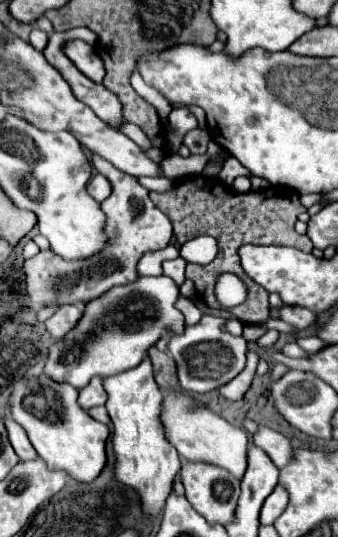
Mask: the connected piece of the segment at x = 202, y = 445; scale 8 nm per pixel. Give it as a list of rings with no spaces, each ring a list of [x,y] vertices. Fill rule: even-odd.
[[[163,390],[161,404],[161,426],[165,430],[167,442],[179,452],[179,456],[195,462],[209,462],[229,470],[233,476],[243,478],[245,474],[245,454],[249,444],[249,434],[223,420],[219,414],[201,406],[195,398],[185,396],[181,392]]]

